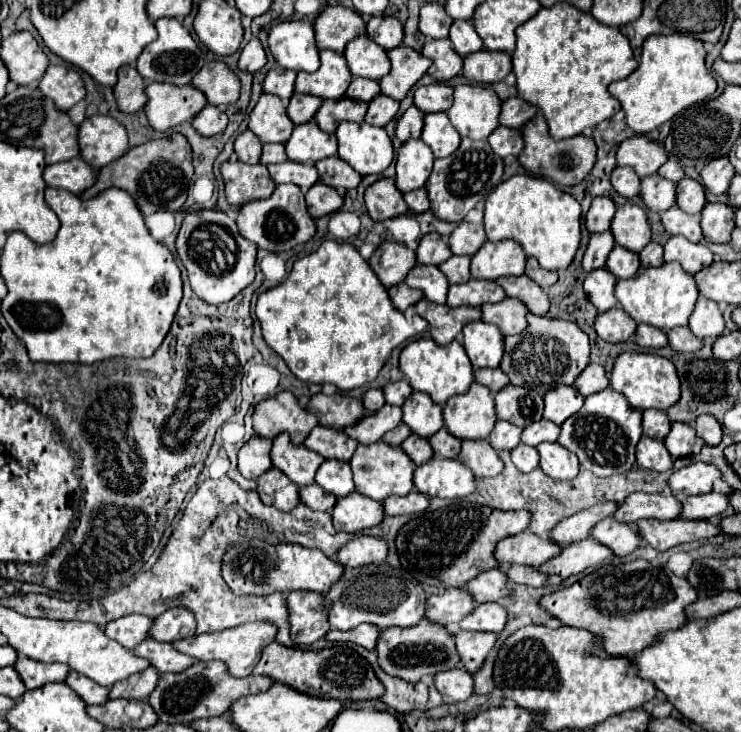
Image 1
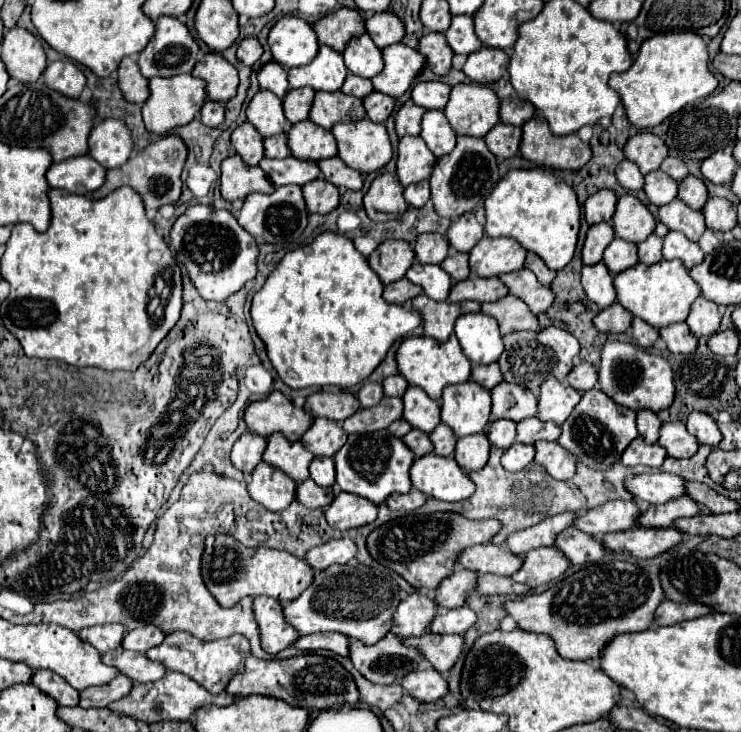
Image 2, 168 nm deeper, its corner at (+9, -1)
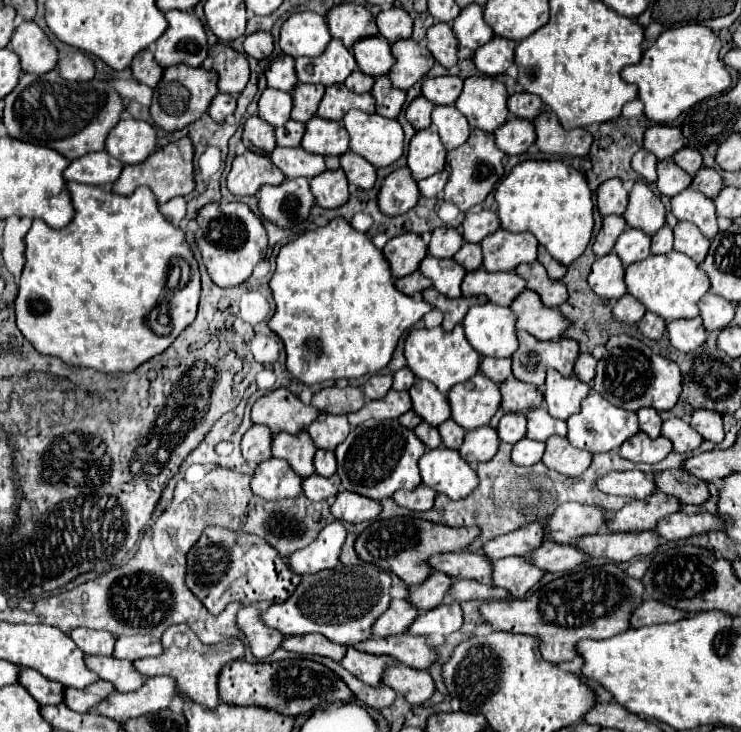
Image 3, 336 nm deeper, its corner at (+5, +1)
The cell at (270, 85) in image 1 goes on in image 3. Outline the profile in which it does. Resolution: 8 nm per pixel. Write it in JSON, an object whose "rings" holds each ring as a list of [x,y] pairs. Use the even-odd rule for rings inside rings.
{"rings":[[[283,55],[279,59],[275,59],[267,71],[267,85],[281,89],[281,91],[293,91],[293,87],[297,85],[297,73],[295,73],[295,59],[289,55]]]}

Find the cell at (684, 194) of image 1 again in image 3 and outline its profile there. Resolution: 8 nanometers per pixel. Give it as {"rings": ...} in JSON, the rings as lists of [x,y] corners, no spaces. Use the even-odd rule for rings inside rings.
{"rings":[[[701,167],[701,169],[697,171],[697,175],[693,177],[691,189],[701,191],[701,193],[705,193],[707,197],[715,199],[717,193],[723,189],[723,179],[721,179],[721,175],[719,175],[715,169]]]}

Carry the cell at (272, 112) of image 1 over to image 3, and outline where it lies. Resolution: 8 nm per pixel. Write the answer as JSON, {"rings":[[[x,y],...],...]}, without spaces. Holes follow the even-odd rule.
{"rings":[[[267,87],[259,99],[259,117],[269,121],[273,127],[279,127],[289,121],[291,107],[291,93]]]}

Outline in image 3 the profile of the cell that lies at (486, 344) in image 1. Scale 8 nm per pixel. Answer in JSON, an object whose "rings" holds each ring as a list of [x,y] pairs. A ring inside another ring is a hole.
{"rings":[[[495,303],[473,305],[463,319],[469,343],[487,357],[511,357],[517,347],[515,313]]]}

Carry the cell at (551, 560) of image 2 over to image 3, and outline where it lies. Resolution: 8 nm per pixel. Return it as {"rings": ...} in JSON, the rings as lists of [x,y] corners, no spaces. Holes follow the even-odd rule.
{"rings":[[[507,557],[493,563],[491,579],[497,587],[507,589],[513,597],[521,599],[543,575],[545,573],[539,573],[539,569],[535,569],[527,557]]]}

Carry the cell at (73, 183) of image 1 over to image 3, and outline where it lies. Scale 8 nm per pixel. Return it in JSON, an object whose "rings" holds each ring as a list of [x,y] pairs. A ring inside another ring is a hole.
{"rings":[[[107,151],[87,153],[87,157],[75,159],[63,173],[65,181],[77,181],[87,185],[113,185],[121,175],[123,163],[111,157]]]}

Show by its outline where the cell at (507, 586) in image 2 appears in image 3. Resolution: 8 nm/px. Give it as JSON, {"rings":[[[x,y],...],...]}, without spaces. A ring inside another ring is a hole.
{"rings":[[[453,581],[447,595],[459,603],[471,601],[471,599],[489,601],[489,599],[507,599],[509,597],[509,593],[505,589],[499,589],[495,585],[479,585],[479,581]]]}

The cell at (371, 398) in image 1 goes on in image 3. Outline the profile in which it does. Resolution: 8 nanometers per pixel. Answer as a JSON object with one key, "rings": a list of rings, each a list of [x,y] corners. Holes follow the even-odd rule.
{"rings":[[[371,375],[369,381],[363,385],[363,393],[367,399],[381,399],[391,389],[393,375]]]}

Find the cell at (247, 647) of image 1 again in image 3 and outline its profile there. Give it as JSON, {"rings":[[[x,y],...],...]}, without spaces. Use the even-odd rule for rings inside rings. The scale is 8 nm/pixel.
{"rings":[[[187,625],[169,627],[163,633],[163,637],[161,637],[161,645],[163,645],[163,653],[161,655],[133,661],[135,669],[143,677],[157,677],[157,675],[173,677],[175,683],[177,683],[177,695],[183,695],[189,701],[205,705],[205,707],[211,707],[211,709],[219,703],[219,697],[217,697],[217,673],[219,673],[219,669],[225,663],[229,663],[233,659],[239,659],[243,655],[243,649],[245,649],[243,641],[239,641],[239,639],[227,639],[227,641],[221,641],[219,645],[203,645],[195,637],[195,633],[191,633],[191,629],[187,629]],[[177,633],[185,633],[189,637],[187,647],[177,647],[175,645],[175,635]]]}

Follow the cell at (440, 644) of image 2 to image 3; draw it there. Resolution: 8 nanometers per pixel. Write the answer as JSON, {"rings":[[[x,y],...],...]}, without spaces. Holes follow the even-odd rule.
{"rings":[[[409,633],[381,637],[381,639],[367,639],[355,643],[353,647],[371,655],[387,655],[397,663],[413,669],[427,669],[437,659],[435,649],[429,647],[423,637],[415,637]]]}

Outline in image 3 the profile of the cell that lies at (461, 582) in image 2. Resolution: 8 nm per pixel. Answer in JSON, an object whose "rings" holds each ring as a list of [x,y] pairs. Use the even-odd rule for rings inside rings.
{"rings":[[[431,573],[421,585],[409,587],[409,603],[419,611],[433,609],[443,601],[447,585],[451,585],[451,577],[443,577],[443,573]]]}

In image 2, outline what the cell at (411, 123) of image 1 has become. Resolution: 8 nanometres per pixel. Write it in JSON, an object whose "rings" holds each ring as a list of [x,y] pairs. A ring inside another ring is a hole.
{"rings":[[[407,101],[395,115],[395,129],[399,137],[419,135],[421,133],[421,117],[425,109],[417,107],[413,101]]]}

